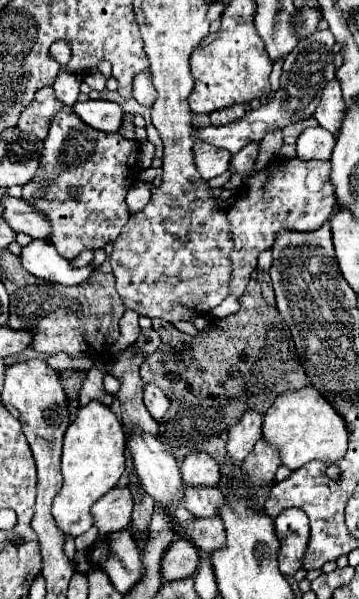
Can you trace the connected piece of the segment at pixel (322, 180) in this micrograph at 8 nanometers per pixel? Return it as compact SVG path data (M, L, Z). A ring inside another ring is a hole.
M249 143L245 149L231 157L231 169L245 177L247 191L237 195L233 207L227 211L227 217L233 227L233 241L235 249L231 251L233 261L233 279L231 279L231 293L229 297L215 307L209 315L215 319L233 315L239 311L239 297L245 291L251 271L257 267L257 255L265 249L273 247L275 233L281 227L293 225L295 231L315 231L325 221L329 221L335 199L333 199L333 183L329 181L329 161L301 161L299 157L277 161L265 171L255 171L255 157L259 153L259 143Z

